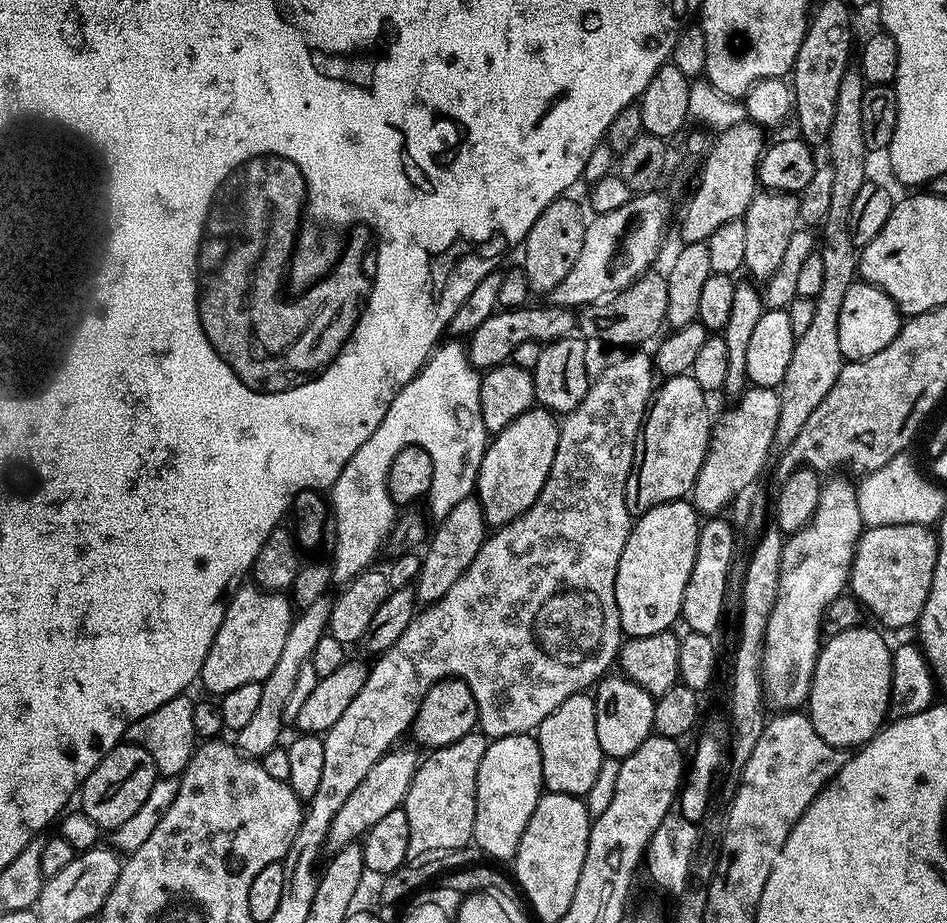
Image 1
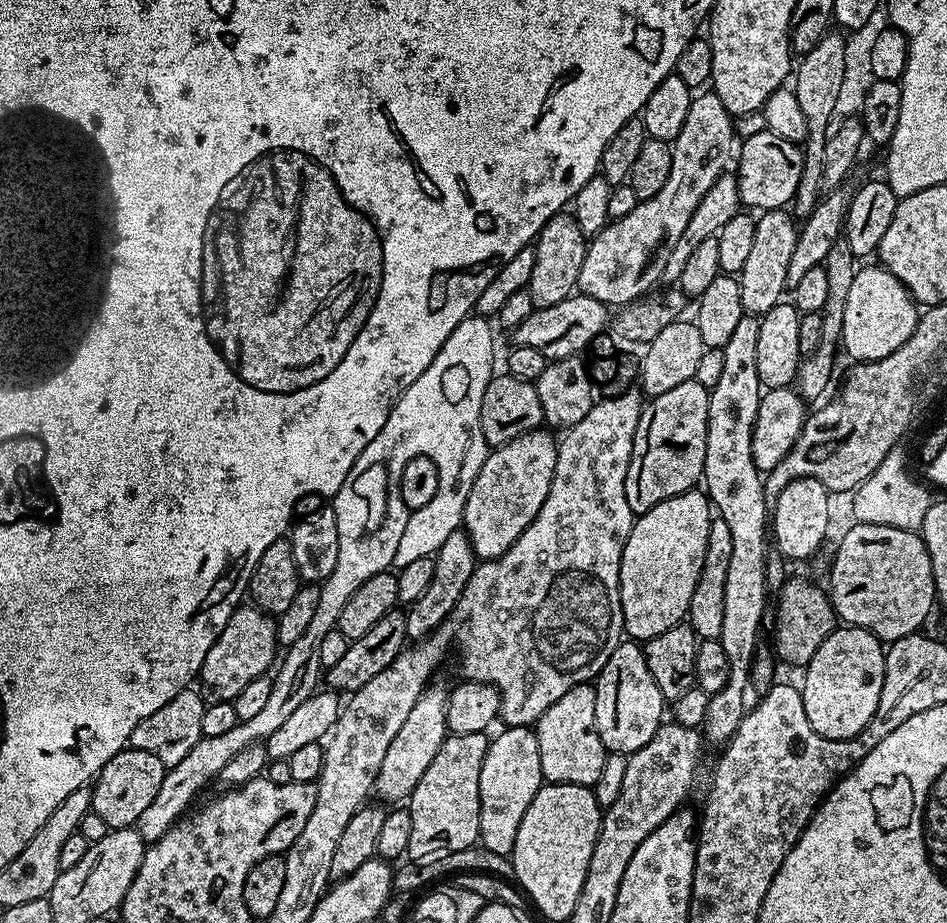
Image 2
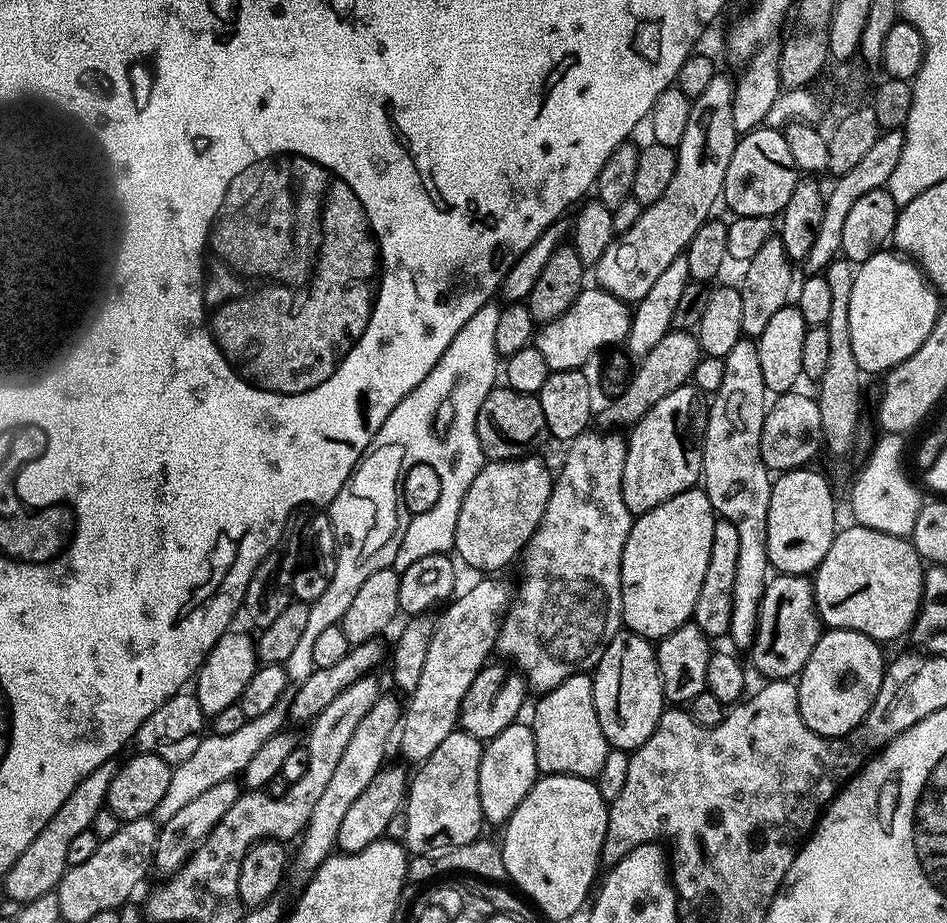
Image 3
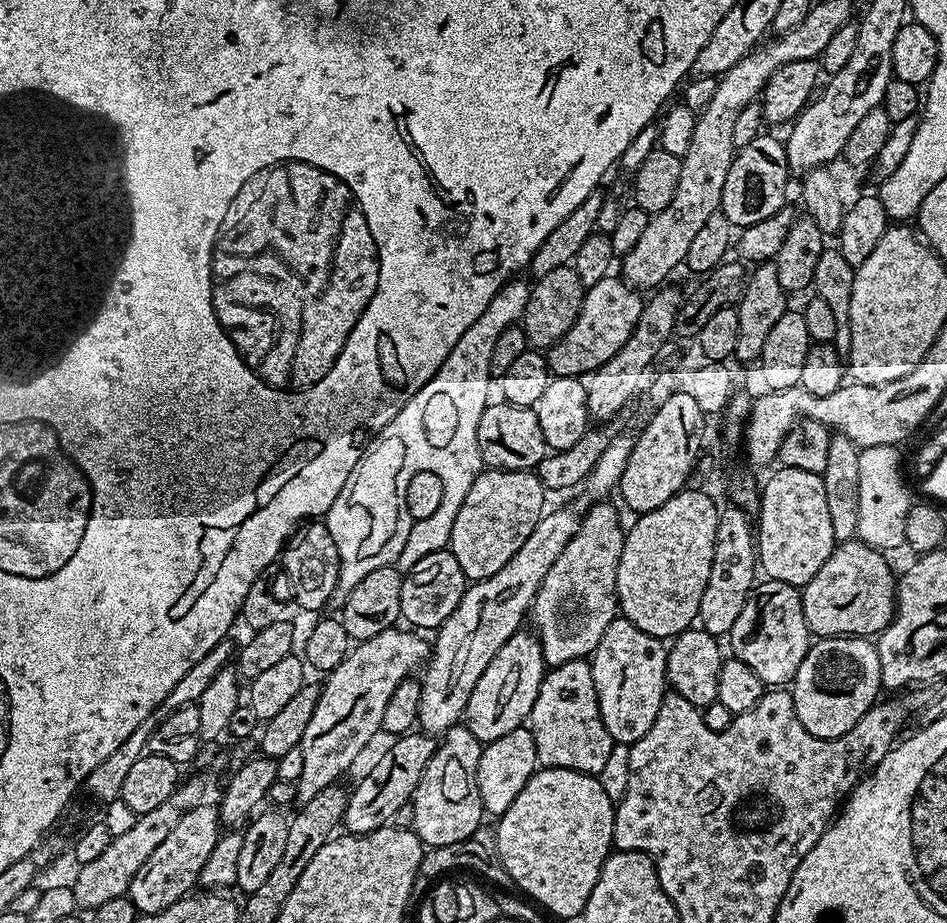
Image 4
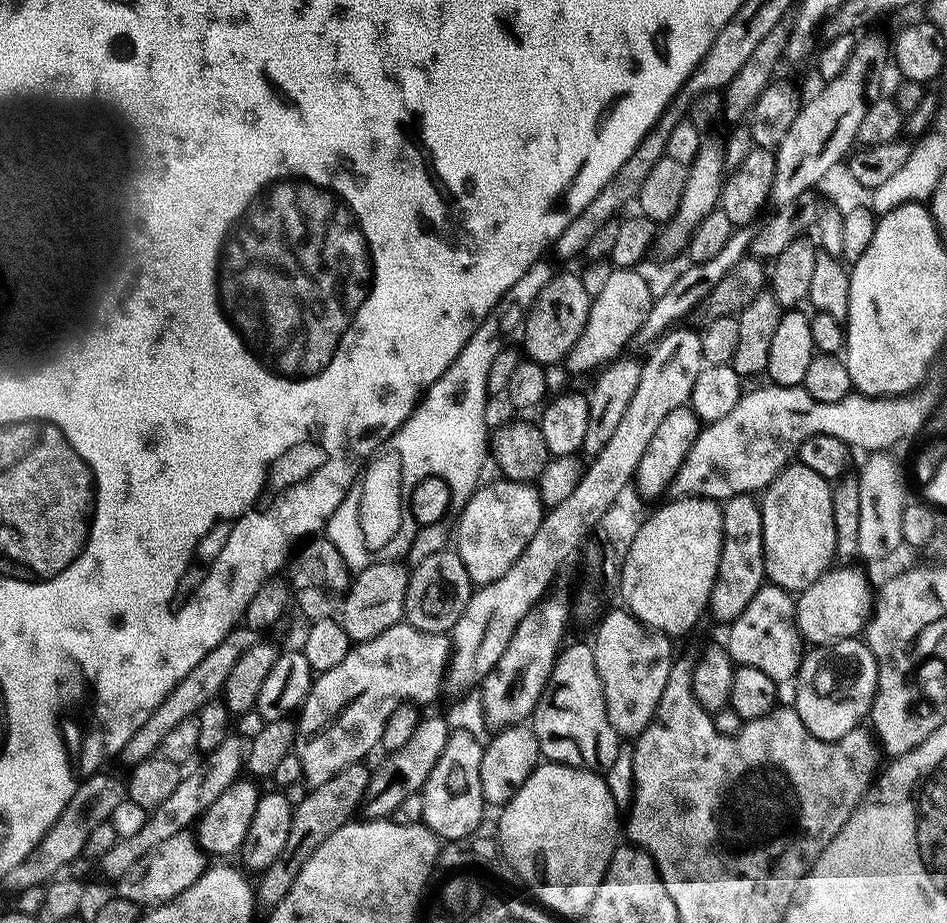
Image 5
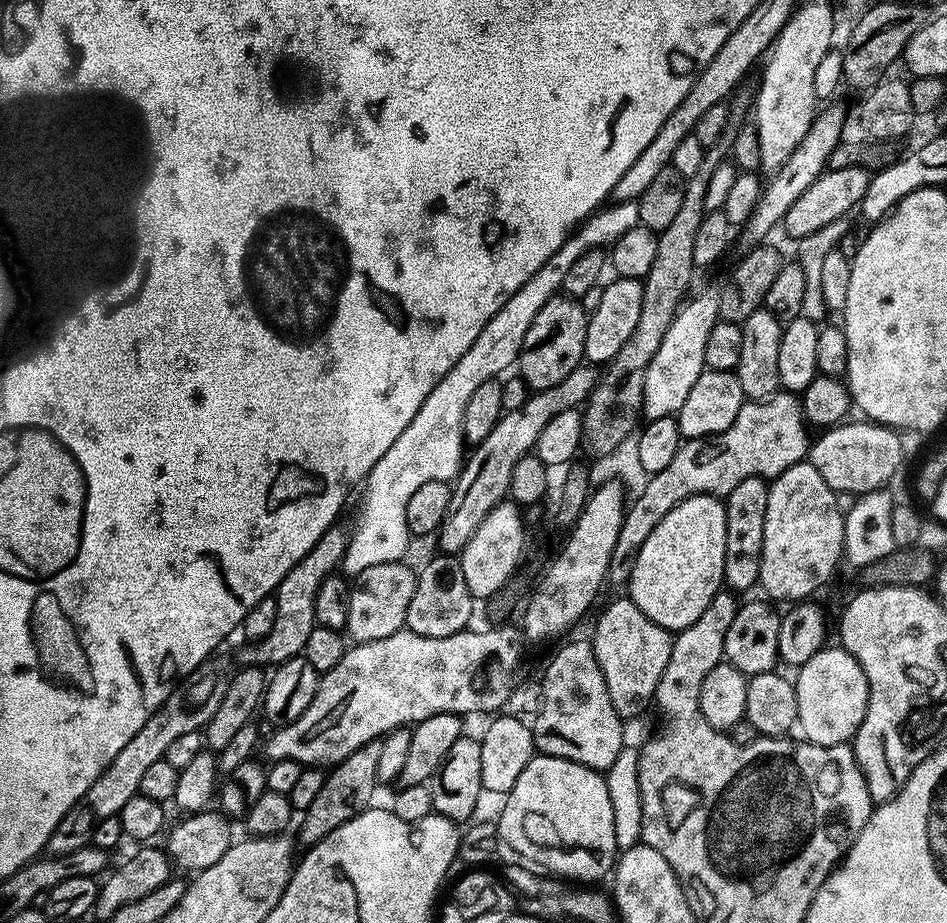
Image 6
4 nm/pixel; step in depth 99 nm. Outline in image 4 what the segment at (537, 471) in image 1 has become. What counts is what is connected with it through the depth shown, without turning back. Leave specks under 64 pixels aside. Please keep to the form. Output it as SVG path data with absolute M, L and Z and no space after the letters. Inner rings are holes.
M488 468L478 473L462 504L460 516L454 519L449 538L450 551L458 558L465 581L485 580L490 574L498 574L498 570L518 554L522 542L530 538L530 530L538 526L546 511L544 496L546 489L535 471L507 472Z

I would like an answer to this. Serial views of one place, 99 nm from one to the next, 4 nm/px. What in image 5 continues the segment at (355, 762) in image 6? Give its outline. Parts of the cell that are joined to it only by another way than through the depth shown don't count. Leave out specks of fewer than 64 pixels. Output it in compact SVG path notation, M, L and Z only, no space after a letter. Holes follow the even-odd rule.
M361 762L338 770L338 774L330 778L330 782L322 782L322 786L309 790L306 798L302 798L302 802L298 802L293 807L286 847L282 849L282 854L278 854L278 858L274 858L270 867L259 873L260 884L258 880L254 891L261 905L274 906L282 902L282 898L290 894L290 886L294 886L294 878L298 878L302 866L306 866L314 850L318 850L318 846L322 846L322 842L326 842L326 838L330 838L334 830L349 823L361 811L368 795L368 784L372 781L372 772L366 765L367 763Z

